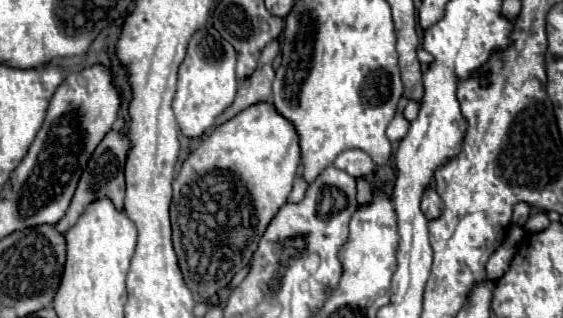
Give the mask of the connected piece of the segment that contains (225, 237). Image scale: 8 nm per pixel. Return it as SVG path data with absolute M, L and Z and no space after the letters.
M270 102L252 104L216 126L184 160L170 206L172 242L184 280L198 298L216 296L248 264L266 226L288 200L298 164L298 132Z

